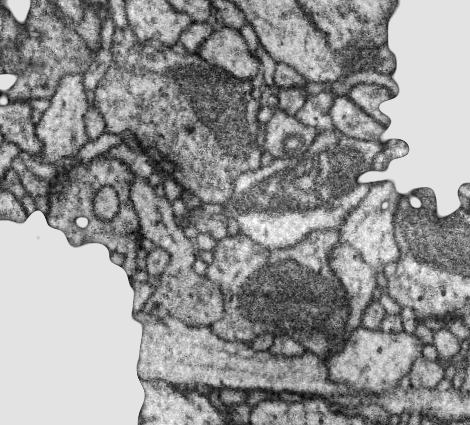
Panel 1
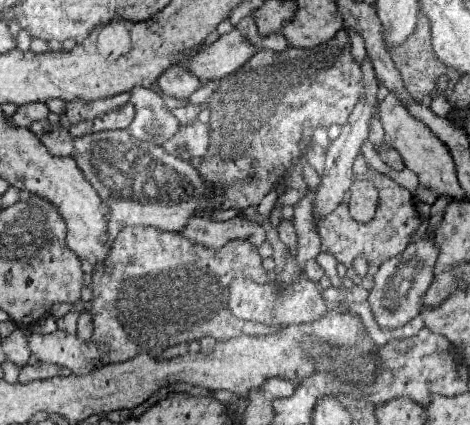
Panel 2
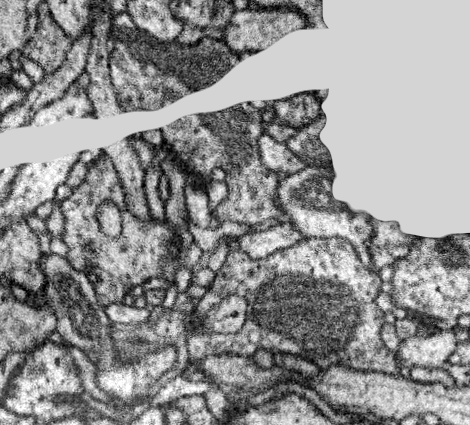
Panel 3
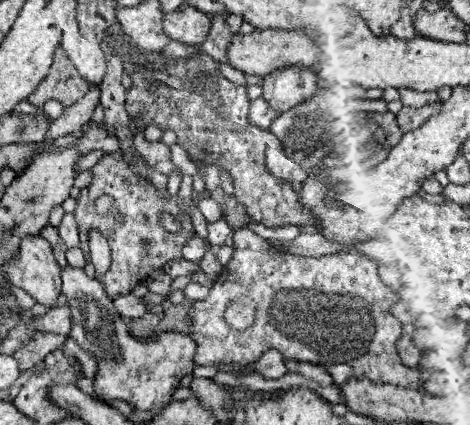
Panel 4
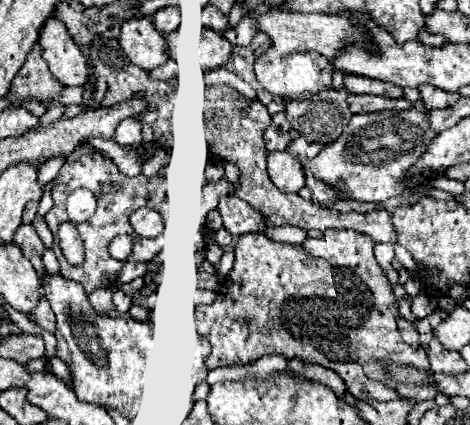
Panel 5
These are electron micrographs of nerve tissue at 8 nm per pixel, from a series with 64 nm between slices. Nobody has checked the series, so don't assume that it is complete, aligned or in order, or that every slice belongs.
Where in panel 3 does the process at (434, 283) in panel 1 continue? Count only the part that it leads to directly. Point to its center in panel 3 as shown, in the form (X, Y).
(451, 275)

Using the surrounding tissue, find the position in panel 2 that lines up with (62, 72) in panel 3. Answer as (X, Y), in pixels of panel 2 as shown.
(404, 92)

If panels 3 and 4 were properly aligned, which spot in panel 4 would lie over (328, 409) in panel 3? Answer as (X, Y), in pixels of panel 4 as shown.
(340, 417)

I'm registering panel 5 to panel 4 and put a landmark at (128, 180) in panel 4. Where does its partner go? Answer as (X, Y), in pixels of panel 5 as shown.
(103, 179)

